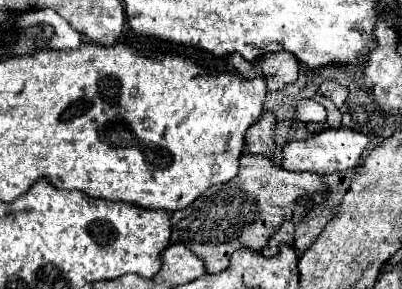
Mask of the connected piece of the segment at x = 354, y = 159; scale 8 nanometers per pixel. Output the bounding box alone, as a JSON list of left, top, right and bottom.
[282,129,374,175]

